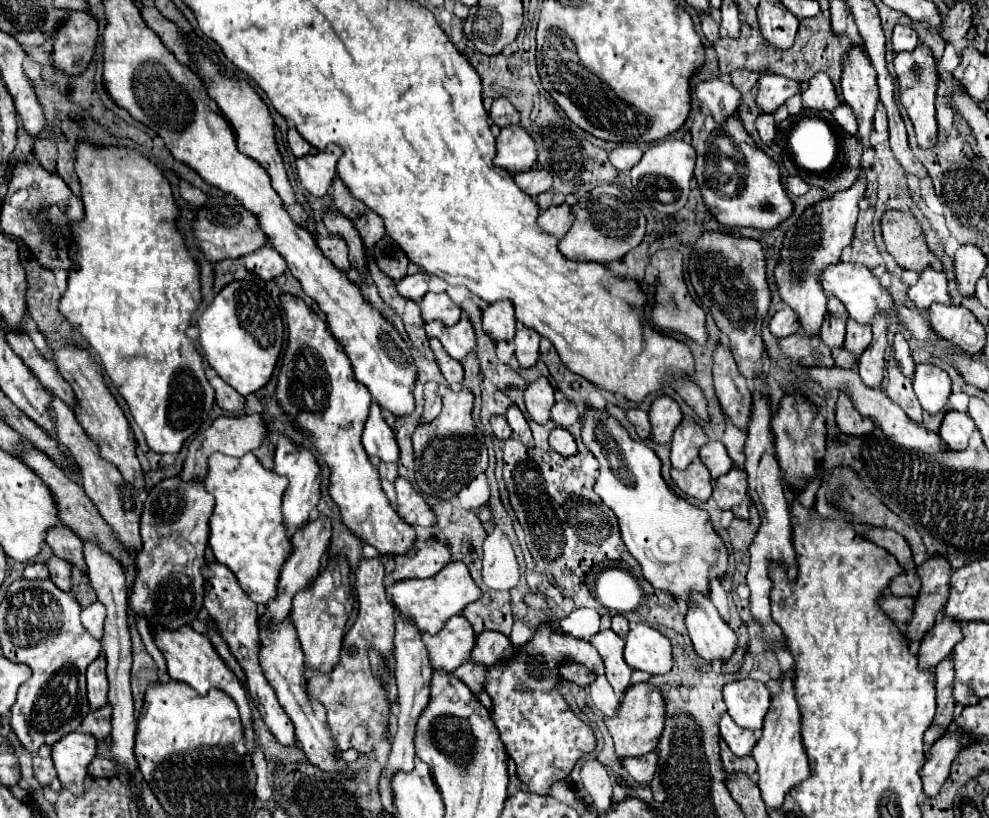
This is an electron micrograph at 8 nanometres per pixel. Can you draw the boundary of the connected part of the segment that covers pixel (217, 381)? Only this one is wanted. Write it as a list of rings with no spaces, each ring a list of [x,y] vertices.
[[[220,376],[210,378],[210,386],[216,392],[216,404],[228,412],[240,412],[244,408],[244,396],[240,396],[232,386],[228,386]]]

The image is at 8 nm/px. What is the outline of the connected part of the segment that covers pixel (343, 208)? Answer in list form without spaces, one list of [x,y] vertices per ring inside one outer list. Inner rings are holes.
[[[334,178],[334,182],[332,182],[332,202],[334,202],[336,212],[340,212],[342,216],[346,216],[350,220],[356,220],[358,216],[362,216],[366,212],[366,206],[350,194],[350,190],[344,186],[344,182],[340,178]]]

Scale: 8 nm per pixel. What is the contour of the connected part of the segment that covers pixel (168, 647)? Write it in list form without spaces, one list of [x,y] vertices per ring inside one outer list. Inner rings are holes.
[[[162,628],[156,630],[154,634],[154,642],[160,648],[160,652],[166,658],[168,664],[168,674],[172,680],[176,682],[184,682],[190,688],[194,688],[200,696],[208,694],[210,688],[218,688],[222,692],[226,692],[238,706],[240,710],[240,718],[242,718],[242,726],[244,726],[244,734],[246,732],[254,732],[254,720],[252,720],[252,712],[250,712],[250,702],[246,696],[246,690],[242,688],[240,680],[236,678],[236,674],[224,664],[224,660],[218,656],[218,652],[214,650],[214,646],[210,644],[206,634],[198,634],[192,628],[180,628],[176,632],[164,632]]]

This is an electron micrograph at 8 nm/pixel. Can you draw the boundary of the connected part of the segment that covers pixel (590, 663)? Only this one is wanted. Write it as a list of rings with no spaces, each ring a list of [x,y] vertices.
[[[546,624],[538,628],[508,668],[488,668],[486,674],[486,692],[492,698],[494,724],[508,756],[516,762],[520,782],[534,794],[548,794],[552,782],[568,776],[576,760],[596,746],[591,728],[572,712],[556,690],[556,682],[561,677],[559,667],[566,658],[584,664],[596,676],[604,674],[602,658],[590,642],[576,640],[568,634],[556,634]]]

